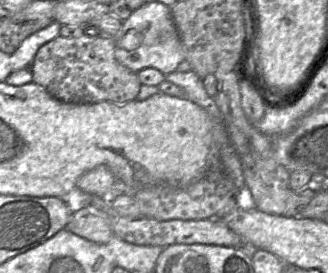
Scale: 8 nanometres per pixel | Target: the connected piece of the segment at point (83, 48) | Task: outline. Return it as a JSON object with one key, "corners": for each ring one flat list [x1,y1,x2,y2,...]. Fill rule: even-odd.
{"corners":[[95,29,87,30,82,37,58,36,41,46,30,67,33,82,66,103,125,104,135,100,142,86,138,74,118,62,115,57,114,38,97,33]]}

